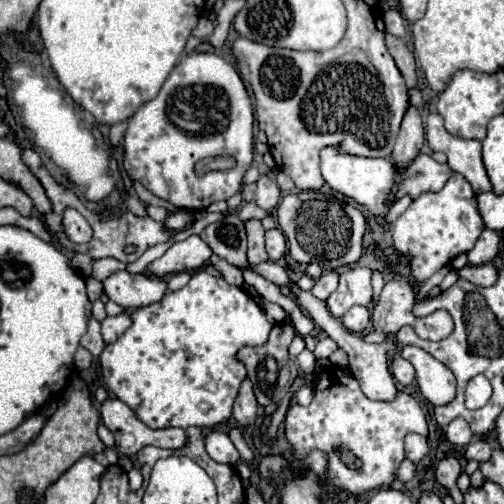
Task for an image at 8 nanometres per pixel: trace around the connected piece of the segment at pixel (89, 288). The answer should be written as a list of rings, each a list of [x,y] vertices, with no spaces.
[[[86,278],[86,294],[90,302],[96,302],[102,296],[102,292],[104,292],[102,282],[98,282],[96,278]]]

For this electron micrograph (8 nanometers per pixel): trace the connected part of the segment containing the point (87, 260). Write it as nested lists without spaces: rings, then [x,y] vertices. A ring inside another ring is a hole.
[[[74,254],[72,268],[76,272],[80,272],[82,276],[90,276],[90,272],[92,272],[92,258],[86,256],[86,254]]]

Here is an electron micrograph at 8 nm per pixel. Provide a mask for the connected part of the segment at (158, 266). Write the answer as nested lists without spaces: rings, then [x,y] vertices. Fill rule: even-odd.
[[[190,236],[184,242],[176,242],[172,244],[166,254],[158,260],[154,260],[148,270],[156,276],[168,276],[174,272],[190,272],[190,270],[198,270],[204,266],[204,262],[208,262],[212,250],[206,242],[202,242],[196,236]]]

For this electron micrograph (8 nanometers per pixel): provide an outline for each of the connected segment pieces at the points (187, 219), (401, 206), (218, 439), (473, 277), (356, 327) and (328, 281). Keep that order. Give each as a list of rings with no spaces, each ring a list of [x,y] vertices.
[[[178,212],[178,214],[172,214],[164,224],[170,230],[182,230],[182,228],[186,228],[186,226],[192,224],[192,216],[188,212]]]
[[[406,194],[406,196],[402,196],[390,210],[388,210],[388,214],[386,214],[386,222],[394,222],[408,206],[410,206],[410,202],[412,202],[412,198]]]
[[[212,430],[204,436],[204,444],[206,444],[206,452],[212,460],[222,462],[222,464],[230,464],[236,466],[240,462],[240,454],[234,448],[230,436],[222,430]]]
[[[466,264],[460,270],[460,278],[466,278],[476,286],[494,286],[498,282],[498,270],[494,264],[482,264],[482,266]]]
[[[354,306],[342,316],[342,324],[346,326],[346,330],[354,334],[362,334],[368,322],[370,322],[370,310],[364,306]]]
[[[324,272],[316,280],[316,284],[312,288],[312,296],[318,298],[318,300],[322,300],[322,302],[326,302],[328,296],[336,290],[336,286],[338,286],[338,272]]]

